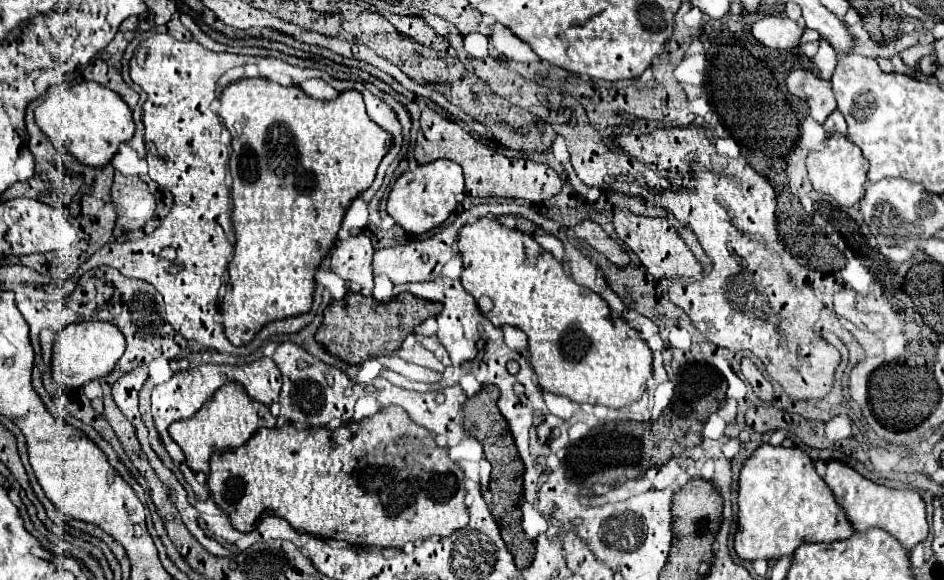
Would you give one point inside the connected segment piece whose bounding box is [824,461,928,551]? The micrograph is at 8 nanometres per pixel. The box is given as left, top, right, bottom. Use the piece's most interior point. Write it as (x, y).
(901, 512)

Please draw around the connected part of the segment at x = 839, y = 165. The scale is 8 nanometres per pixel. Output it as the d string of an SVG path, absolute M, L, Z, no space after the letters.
M840 133L830 135L830 139L826 141L822 151L814 151L808 155L806 167L808 167L810 181L812 181L814 189L834 197L840 205L854 207L862 199L864 187L868 181L868 177L866 177L868 165L866 165L866 159L862 157L862 151L858 147L854 147L852 141L846 139L844 135L840 135Z

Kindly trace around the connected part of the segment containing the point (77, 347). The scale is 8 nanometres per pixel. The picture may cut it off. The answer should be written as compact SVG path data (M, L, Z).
M82 321L68 325L58 339L54 341L52 351L52 379L66 387L82 387L88 381L106 377L116 361L122 357L126 349L126 341L118 327L104 321Z

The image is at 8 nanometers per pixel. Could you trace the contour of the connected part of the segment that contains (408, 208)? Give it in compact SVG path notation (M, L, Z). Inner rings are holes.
M438 159L434 163L418 165L414 171L402 173L388 197L388 215L408 233L426 233L442 225L450 213L456 209L456 195L464 193L464 175L458 163L448 159Z

